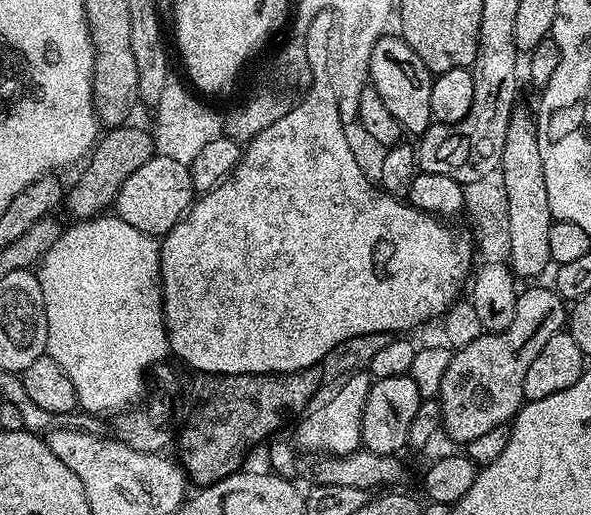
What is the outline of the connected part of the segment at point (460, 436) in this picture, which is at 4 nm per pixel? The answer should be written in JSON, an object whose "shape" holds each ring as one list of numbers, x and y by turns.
{"shape":[[533,284,530,290,522,289,517,296,514,320,502,331,497,333,481,332,473,337,471,344,458,349,453,355,443,380,439,393,441,404,441,430,453,442,467,444,491,432,491,428,512,423,517,411,525,402,523,396,523,376,527,376,527,368,531,360,539,356,539,351,547,345,551,336,562,333,567,326,567,302,557,293,556,289]]}

